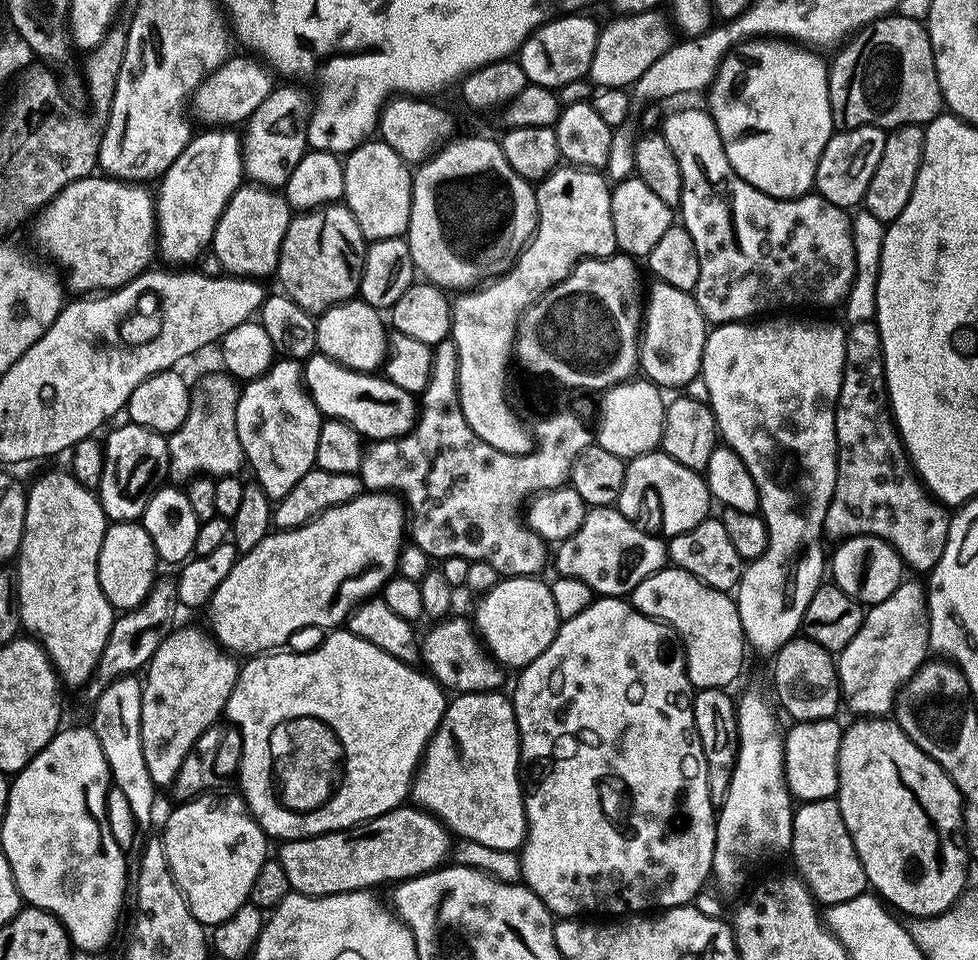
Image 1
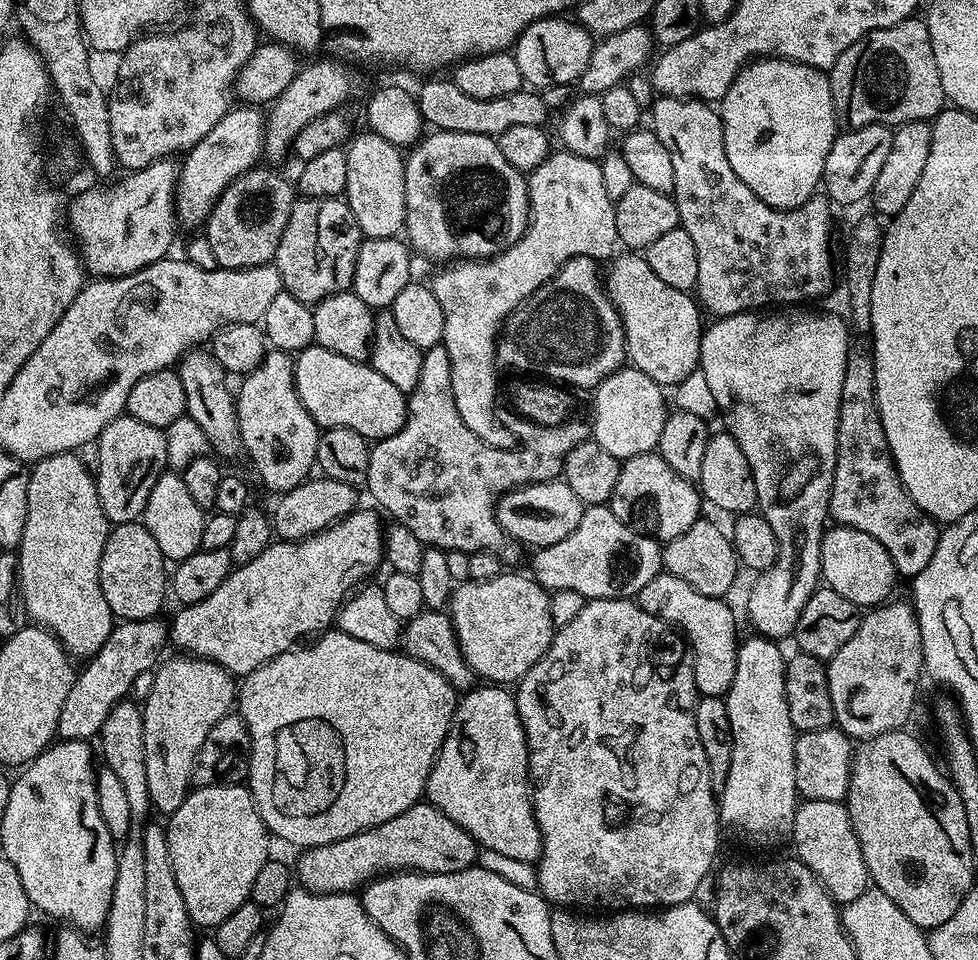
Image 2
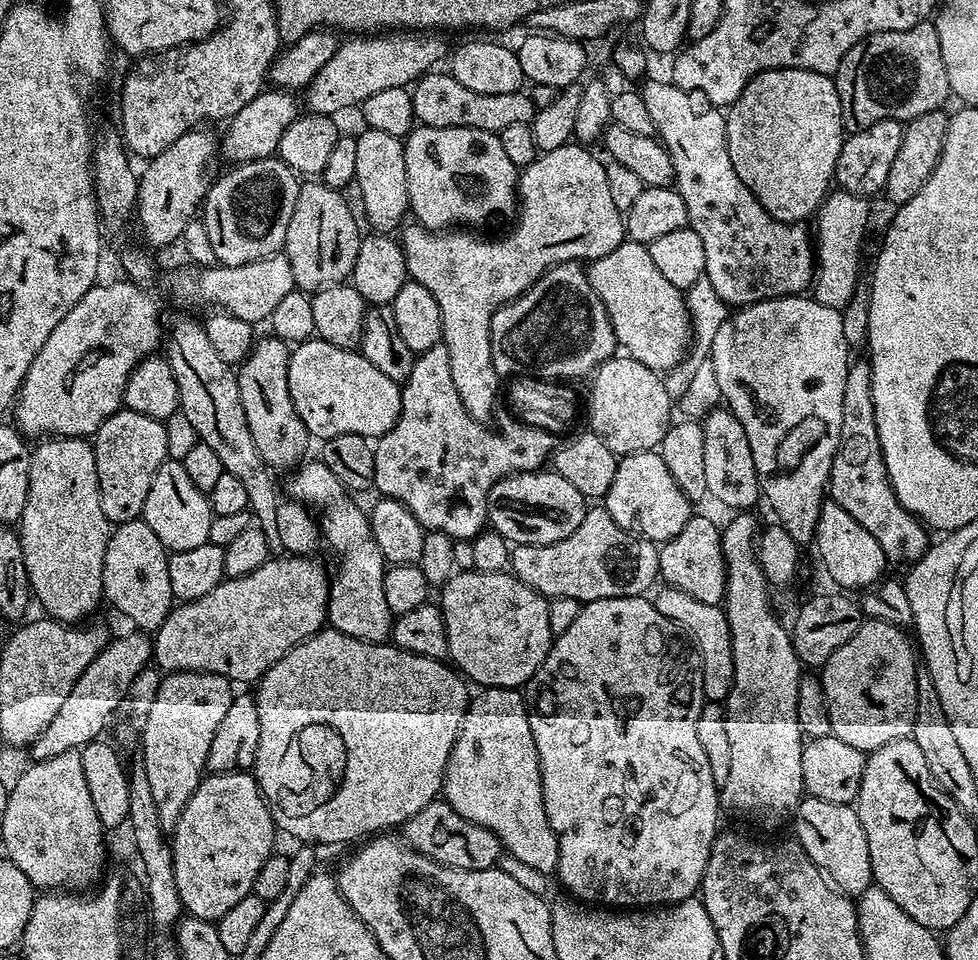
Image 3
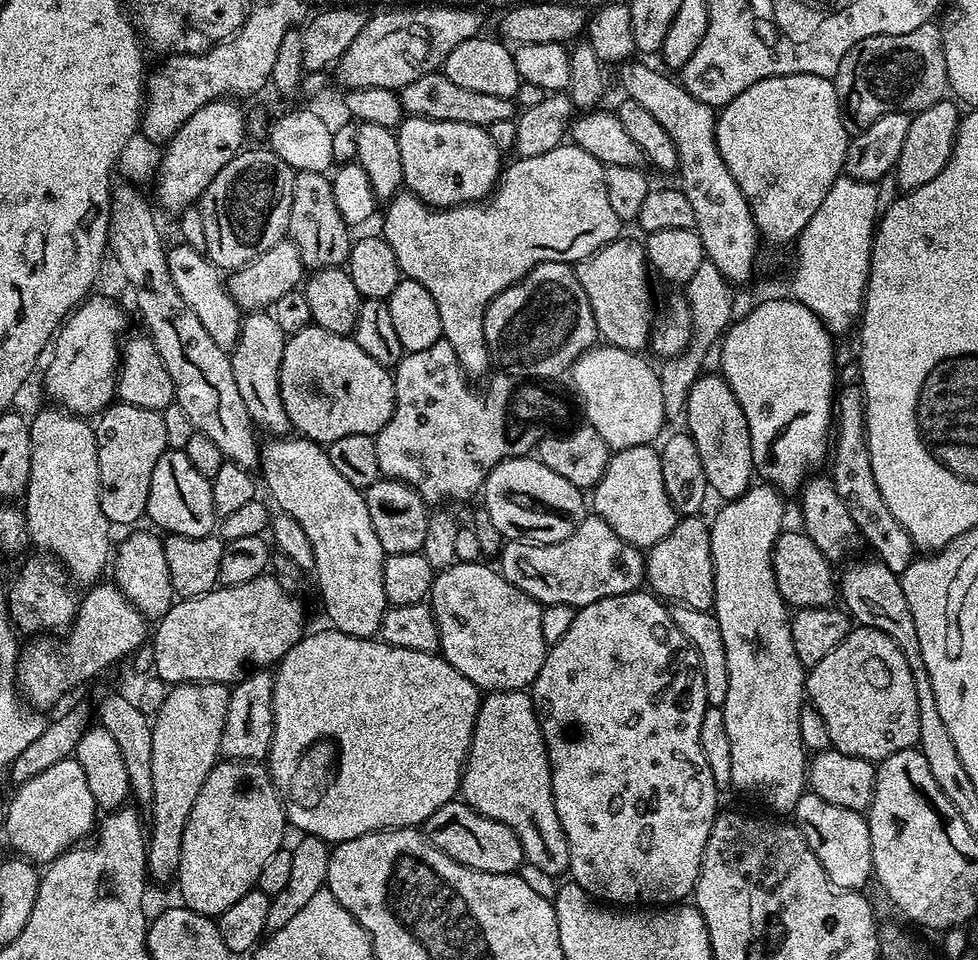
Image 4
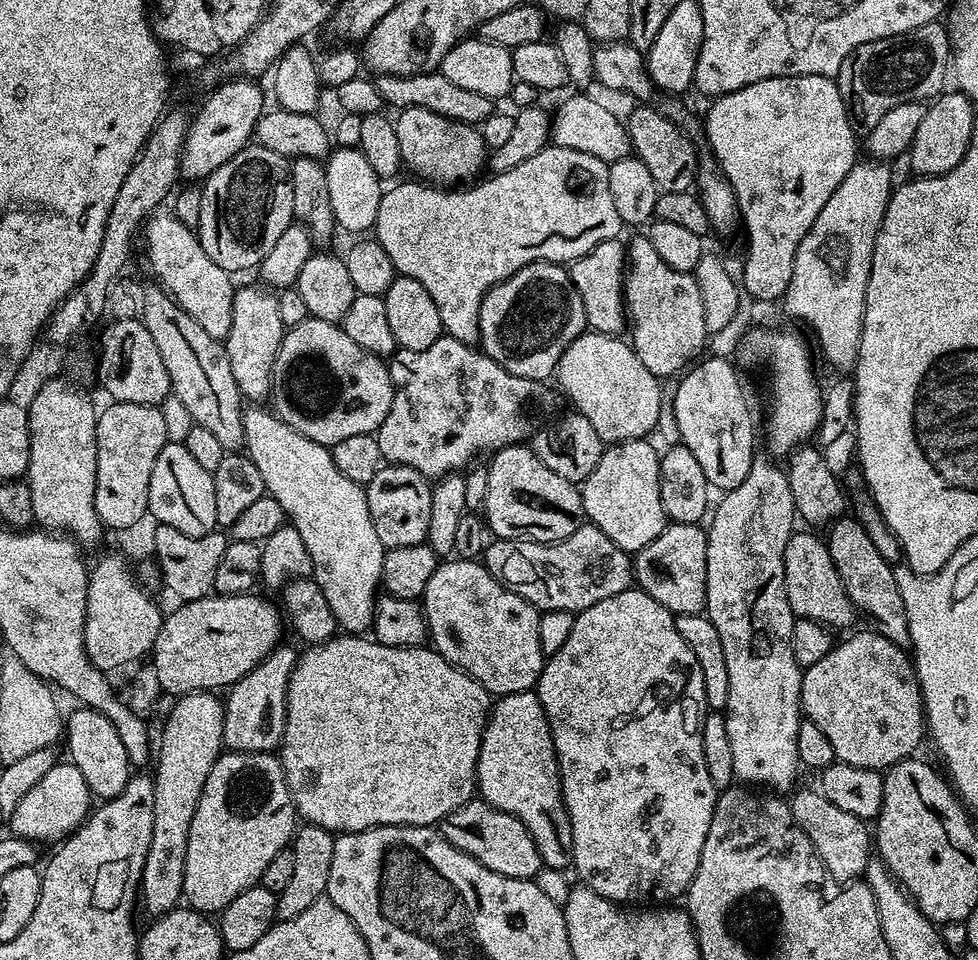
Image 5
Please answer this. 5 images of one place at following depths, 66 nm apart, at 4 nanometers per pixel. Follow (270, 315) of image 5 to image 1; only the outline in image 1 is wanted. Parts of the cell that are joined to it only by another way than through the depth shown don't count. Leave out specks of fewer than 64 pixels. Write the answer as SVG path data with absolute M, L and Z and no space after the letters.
M280 358L257 380L249 380L236 397L236 429L247 467L256 475L255 483L275 502L282 499L298 478L316 467L318 434L322 413L304 386L301 361Z

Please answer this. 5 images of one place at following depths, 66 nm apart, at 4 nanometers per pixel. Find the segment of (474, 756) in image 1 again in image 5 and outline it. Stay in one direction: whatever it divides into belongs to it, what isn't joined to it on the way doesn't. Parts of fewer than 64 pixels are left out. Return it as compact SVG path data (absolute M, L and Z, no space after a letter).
M535 691L501 696L493 703L478 754L476 787L479 799L506 814L514 814L518 822L530 830L530 838L534 838L534 844L538 846L543 867L564 870L571 865L572 831L564 805L564 791L560 789L560 767L554 750L554 738L550 734L550 722L546 722L546 710L542 710L542 702Z

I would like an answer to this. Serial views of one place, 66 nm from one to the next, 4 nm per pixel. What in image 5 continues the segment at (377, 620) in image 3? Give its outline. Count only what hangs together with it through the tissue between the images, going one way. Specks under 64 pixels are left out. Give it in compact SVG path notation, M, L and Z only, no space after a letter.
M245 407L243 451L258 466L265 493L282 506L287 523L302 537L312 563L311 579L334 610L337 625L348 634L367 633L376 619L386 551L374 531L367 491L334 466L329 445L298 434L275 411L265 408Z

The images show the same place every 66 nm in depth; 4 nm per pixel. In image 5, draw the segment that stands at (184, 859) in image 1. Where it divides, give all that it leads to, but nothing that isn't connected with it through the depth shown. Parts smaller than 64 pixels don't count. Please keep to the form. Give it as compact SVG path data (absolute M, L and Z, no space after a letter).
M225 751L214 762L210 770L210 778L206 778L206 786L202 786L202 798L198 798L198 806L194 810L194 822L190 822L190 838L186 842L186 874L184 875L183 899L197 912L205 914L219 914L224 911L242 890L257 887L262 878L262 870L266 870L266 865L274 859L274 854L278 854L283 848L289 847L294 839L294 833L298 827L298 817L296 806L292 802L292 789L288 786L288 779L284 773L284 767L279 755L271 752L233 752Z

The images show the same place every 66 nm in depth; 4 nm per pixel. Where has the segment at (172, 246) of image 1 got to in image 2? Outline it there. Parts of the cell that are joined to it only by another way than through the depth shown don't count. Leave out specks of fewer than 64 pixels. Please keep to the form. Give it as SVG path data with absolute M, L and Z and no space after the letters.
M256 106L233 107L196 145L188 149L176 181L176 218L181 225L196 228L205 223L216 200L243 172L261 163L266 116Z

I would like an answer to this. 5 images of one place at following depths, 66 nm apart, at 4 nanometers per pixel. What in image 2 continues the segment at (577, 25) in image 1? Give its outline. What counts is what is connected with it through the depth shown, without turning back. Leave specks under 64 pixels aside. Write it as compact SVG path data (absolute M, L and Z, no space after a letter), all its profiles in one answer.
M549 18L534 22L516 39L514 55L518 70L522 70L525 85L535 86L537 89L547 88L549 84L572 86L590 66L594 36L583 25L564 19L568 18Z

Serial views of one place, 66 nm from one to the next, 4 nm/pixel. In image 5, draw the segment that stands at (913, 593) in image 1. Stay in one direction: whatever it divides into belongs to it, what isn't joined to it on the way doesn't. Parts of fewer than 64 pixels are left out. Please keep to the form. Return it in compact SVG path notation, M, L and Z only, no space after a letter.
M867 630L868 632L853 631L849 640L833 643L832 648L826 654L826 658L821 658L819 662L814 662L814 666L803 669L800 677L800 710L803 719L814 722L814 726L818 726L818 730L822 730L822 734L826 734L826 738L830 738L830 746L834 746L834 754L837 761L841 764L849 764L850 766L862 766L863 768L874 768L877 770L887 770L898 762L909 759L913 755L912 752L920 744L920 739L926 736L926 717L924 715L924 695L920 692L920 683L916 677L916 669L913 661L910 659L909 653L905 649L899 648L894 642L886 639L882 633L875 630Z

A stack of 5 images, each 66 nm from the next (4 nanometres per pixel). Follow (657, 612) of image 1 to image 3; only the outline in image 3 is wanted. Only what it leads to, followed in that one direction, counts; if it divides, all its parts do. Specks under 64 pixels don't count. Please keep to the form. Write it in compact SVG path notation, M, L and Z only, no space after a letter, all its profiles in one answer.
M664 586L661 589L661 592L654 596L658 614L662 614L666 619L671 620L677 629L687 633L690 640L690 635L692 635L693 641L691 640L691 643L699 655L704 674L702 690L704 691L705 701L727 701L734 682L734 654L732 653L730 626L723 607L719 604L698 602L698 598L690 598L690 594L686 594L677 588Z

